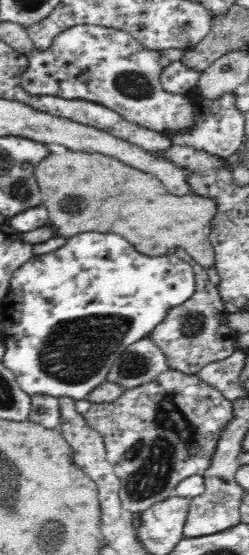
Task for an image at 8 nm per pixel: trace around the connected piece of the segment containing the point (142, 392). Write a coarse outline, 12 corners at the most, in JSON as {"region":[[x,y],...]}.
{"region":[[178,370],[92,403],[121,507],[212,465],[233,402]]}

